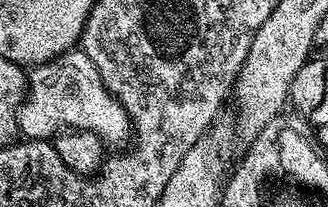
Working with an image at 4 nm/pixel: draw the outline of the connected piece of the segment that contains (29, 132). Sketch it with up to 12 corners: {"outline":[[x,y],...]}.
{"outline":[[82,49],[33,66],[28,141],[65,129],[123,148],[132,121]]}

